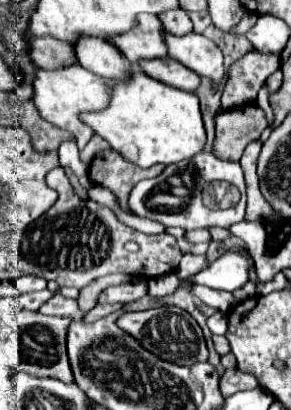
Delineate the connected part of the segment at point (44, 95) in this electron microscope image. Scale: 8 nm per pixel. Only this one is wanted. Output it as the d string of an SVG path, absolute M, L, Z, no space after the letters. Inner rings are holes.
M73 64L69 68L55 68L55 70L37 68L35 78L33 78L33 102L41 118L55 124L57 128L71 132L77 138L79 148L83 150L83 146L91 140L93 132L89 132L89 128L85 128L85 124L77 120L77 116L81 112L105 108L105 104L109 102L109 86L107 86L107 80L103 80L101 76L95 76L93 72L85 70L79 64Z

